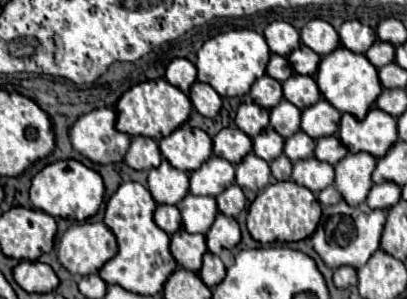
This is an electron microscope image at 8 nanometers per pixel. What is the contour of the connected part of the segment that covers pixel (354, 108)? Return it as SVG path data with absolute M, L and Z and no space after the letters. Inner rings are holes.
M340 46L334 52L330 52L328 56L324 56L320 60L320 68L316 74L316 84L320 88L320 92L324 94L324 98L338 108L340 112L348 112L356 118L364 118L366 112L374 106L376 96L382 92L382 84L378 80L378 70L376 66L370 64L370 60L364 54L356 54L356 52L348 52L348 48Z

